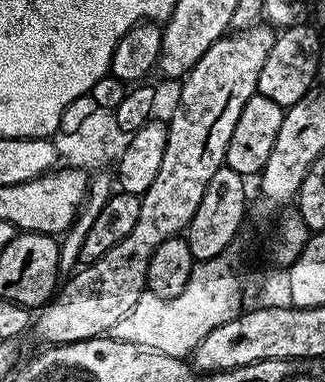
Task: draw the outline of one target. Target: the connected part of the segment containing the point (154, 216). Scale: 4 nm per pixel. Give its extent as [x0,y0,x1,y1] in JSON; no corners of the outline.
[35,24,274,344]

